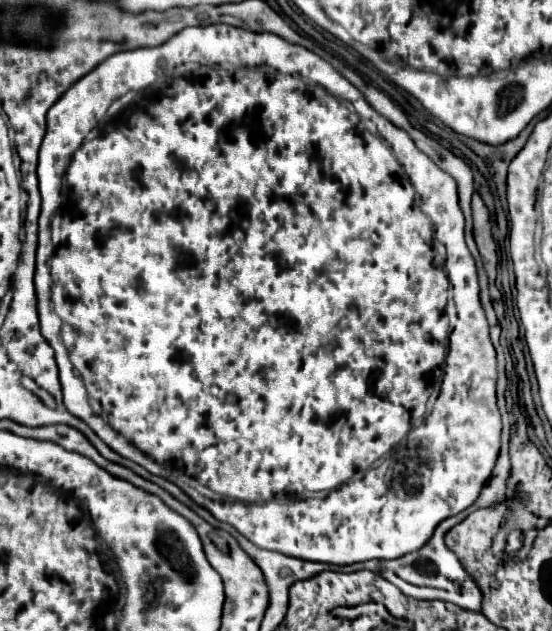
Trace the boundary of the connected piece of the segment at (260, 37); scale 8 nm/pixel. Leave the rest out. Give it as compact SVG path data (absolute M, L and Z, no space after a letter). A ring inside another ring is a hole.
M212 24L212 26L196 26L196 28L184 28L184 30L182 30L182 32L178 32L178 34L174 34L174 36L172 36L172 40L166 40L166 42L164 42L164 44L160 44L160 46L154 46L154 48L152 48L152 46L144 46L144 48L136 48L136 50L130 50L130 52L118 52L118 54L114 54L114 56L110 56L110 58L106 58L106 60L104 60L104 62L102 62L102 64L98 64L98 68L94 68L94 70L92 70L92 72L88 72L88 74L86 74L86 76L82 76L82 78L80 78L80 80L76 80L76 82L74 82L74 84L72 84L72 86L70 86L70 88L68 88L68 90L66 90L66 92L64 92L64 94L62 94L62 96L60 96L60 98L58 98L58 102L56 102L56 104L54 104L54 106L52 106L52 108L50 108L50 110L48 110L48 114L46 114L46 126L48 126L48 128L46 128L46 136L44 136L44 140L42 140L42 146L40 146L40 154L38 154L38 168L36 168L36 174L38 174L38 182L40 182L40 194L41 194L41 198L42 198L42 203L41 203L41 212L40 212L40 218L38 218L38 252L36 252L36 271L35 271L35 274L34 274L34 286L36 286L36 298L38 298L38 316L40 316L40 332L42 332L42 336L44 336L44 338L46 338L46 340L48 340L48 344L50 344L50 346L52 346L52 348L56 348L56 364L58 364L58 370L60 370L60 384L62 384L62 392L64 392L64 406L66 406L66 408L68 408L68 412L70 412L70 414L74 414L74 416L78 416L78 418L80 418L80 420L84 420L84 422L86 422L86 424L88 424L88 426L90 426L90 428L92 428L92 430L94 430L94 432L96 432L96 434L98 434L98 436L100 436L100 438L102 438L102 440L104 440L104 442L106 442L106 444L108 444L108 446L110 446L110 448L112 448L112 450L116 450L116 452L120 452L120 454L122 454L122 456L124 456L124 458L130 458L130 460L132 460L132 462L136 462L136 464L140 464L140 466L144 466L144 468L146 468L146 470L148 470L148 472L152 472L152 474L156 474L156 476L162 476L162 478L168 478L168 480L170 480L170 482L174 482L174 484L176 484L176 486L178 486L178 488L182 488L182 490L184 490L184 492L186 492L186 494L188 494L188 496L190 496L190 498L192 498L192 500L194 500L194 502L198 502L198 504L200 504L200 506L202 506L202 508L206 508L206 510L210 510L210 514L212 514L212 516L214 516L214 518L218 518L218 520L222 520L222 522L228 522L228 524L230 524L230 526L234 526L234 528L236 528L236 530L238 530L238 532L240 532L240 534L242 534L242 536L246 536L246 538L248 538L248 540L250 540L250 542L252 542L252 544L256 544L256 546L258 546L258 548L264 548L264 550L272 550L272 552L282 552L282 554L286 554L286 556L294 556L294 558L302 558L302 560L312 560L312 562L328 562L328 564L354 564L354 562L366 562L366 560L374 560L374 558L380 558L380 560L382 560L382 558L398 558L398 556L404 556L404 554L406 554L406 552L412 552L412 550L418 550L418 548L420 548L420 546L422 546L422 544L426 544L426 542L428 542L428 540L430 540L430 536L432 536L432 532L434 532L434 528L436 528L436 524L438 524L438 522L440 522L440 520L444 520L444 518L448 518L448 516L454 516L454 514L458 514L458 512L462 512L462 510L464 510L464 508L468 508L468 506L470 506L470 504L472 504L472 502L474 502L474 500L476 500L476 498L478 498L478 494L480 494L480 490L482 490L482 486L484 486L484 484L486 484L486 480L488 480L488 478L490 478L490 472L492 472L492 466L494 466L494 462L496 462L496 456L498 456L498 450L500 450L500 428L502 428L502 424L500 424L500 412L498 412L498 406L496 406L496 352L494 352L494 346L492 346L492 342L490 342L490 336L488 336L488 322L486 322L486 316L484 316L484 310L482 310L482 306L480 306L480 300L478 300L478 290L480 290L480 288L478 288L478 276L476 276L476 266L474 266L474 258L472 258L472 254L470 254L470 252L468 252L468 248L466 248L466 242L464 242L464 214L462 214L462 210L460 210L460 206L458 206L458 194L456 194L456 182L454 182L454 180L452 180L452 178L450 178L450 176L448 176L448 174L446 174L446 172L442 172L442 170L440 170L440 168L438 168L438 166L436 166L436 164L434 164L434 162L432 162L432 160L430 160L430 158L428 158L428 156L426 156L426 154L422 154L422 152L420 152L420 150L418 150L418 148L416 148L416 146L414 146L414 142L412 142L412 140L410 140L410 136L408 136L408 134L406 134L406 132L404 132L404 130L400 130L400 128L396 128L396 126L394 126L394 124L390 124L390 122L388 122L388 120L386 120L386 118L382 118L382 116L380 116L380 114L378 114L378 112L376 112L376 110L372 110L372 108L370 108L370 104L368 104L368 102L366 102L366 100L364 100L364 96L362 96L362 94L360 94L360 92L358 92L358 90L356 90L356 88L354 88L354 86L352 86L352 84L350 84L350 82L348 82L348 80L346 80L346 78L342 78L342 76L340 76L340 74L338 74L338 72L336 72L336 70L334 70L334 68L332 68L332 66L330 66L330 64L328 64L328 62L326 62L326 60L322 60L322 58L320 58L320 56L318 56L318 54L314 54L314 52L310 52L310 50L306 50L306 48L304 48L304 46L296 46L296 44L290 44L290 42L286 42L286 40L282 40L282 38L278 38L278 36L274 36L274 34L266 34L266 32L262 32L262 34L254 34L254 32L248 32L248 30L242 30L242 28L234 28L234 26L226 26L226 24ZM224 62L230 62L230 64L246 64L246 66L258 66L258 64L266 64L266 66L270 66L270 68L264 68L264 66L258 66L258 68L234 68L234 70L231 70L231 68L226 68L226 67L223 67L223 66L220 66L220 65L219 65L219 64L224 64ZM302 76L304 76L304 78L310 78L310 80L312 80L312 82L318 82L318 84L306 84L306 80L302 80ZM131 92L132 92L132 93L135 93L135 94L136 94L136 95L137 95L137 93L138 93L138 94L140 94L140 93L141 93L141 94L140 94L140 102L138 102L138 104L134 104L134 106L132 106L132 108L130 108L130 112L128 112L128 116L124 116L124 118L120 118L120 116L118 116L118 118L110 118L110 120L108 120L108 122L104 122L104 124L100 124L100 126L104 126L104 128L96 128L96 130L94 130L94 132L92 132L92 134L90 134L90 136L88 136L88 132L90 132L90 130L92 130L92 128L94 128L94 126L96 126L96 124L98 124L98 122L100 122L100 120L102 120L102 116L106 116L106 113L107 113L107 111L108 111L108 109L109 109L109 108L110 108L110 107L111 107L111 105L112 105L112 104L113 104L113 103L114 103L114 102L115 102L115 101L114 101L114 100L121 100L121 99L123 99L123 98L125 98L125 97L126 97L126 96L129 96L129 100L130 100L130 103L131 103L131 102L132 102L132 104L129 104L129 106L131 106L131 105L133 105L133 101L131 101L131 100L133 100L133 97L132 97L132 99L131 99L131 94L130 94L130 93L131 93ZM64 174L66 174L66 180L68 180L68 186L70 186L70 202L66 202L66 203L63 203L63 202L64 202L64 201L63 201L63 200L62 200L62 196L61 196L61 195L62 195L62 187L63 187L63 186L64 186L64 185L62 185L62 184L64 184L64 183L65 183L65 180L64 180ZM434 240L436 240L436 242L440 242L440 244L442 244L442 246L444 246L444 250L448 250L448 252L446 252L446 258L442 258L442 256L440 256L440 254L438 254L438 250L436 250L436 248L434 248ZM88 398L92 398L92 400L96 400L96 402L98 402L98 404L100 404L100 406L102 406L102 412L104 412L104 414L106 414L106 416L108 416L108 422L104 422L104 420L102 420L102 418L100 418L100 416L98 416L98 414L94 414L94 412L92 412L92 406L90 406L90 404L88 404ZM432 412L434 412L434 418L432 418L432 424L425 424L425 421L426 421L426 418L427 418L427 417L428 417L428 416L429 416L429 415L430 415L430 414L431 414L431 413L432 413ZM385 459L389 459L389 460L393 460L393 461L389 461L389 462L395 462L395 465L394 465L394 473L393 473L393 478L392 478L392 474L390 474L390 472L388 472L388 462L382 462L382 461L383 461L383 460L384 460L384 461L385 461ZM358 470L368 470L368 472L366 472L366 474L364 474L364 478L360 478L360 480L350 480L350 478L352 478L352 476L354 476L354 472L358 472ZM190 480L196 480L196 488L194 488L194 486L192 486L192 484L190 484Z

